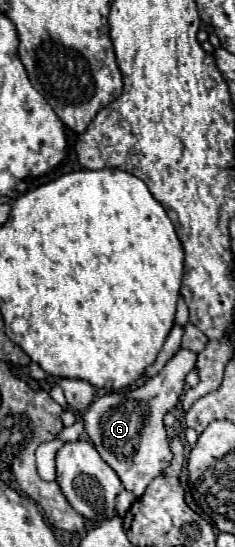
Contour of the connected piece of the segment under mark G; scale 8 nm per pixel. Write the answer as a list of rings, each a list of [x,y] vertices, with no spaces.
[[[179,349],[173,359],[163,367],[161,373],[151,377],[137,389],[105,393],[97,397],[83,413],[85,431],[91,443],[99,451],[101,459],[113,467],[123,487],[135,497],[145,493],[145,487],[159,475],[165,475],[173,453],[169,449],[167,431],[163,425],[163,415],[173,409],[185,387],[185,375],[195,367],[197,353],[189,349]]]

